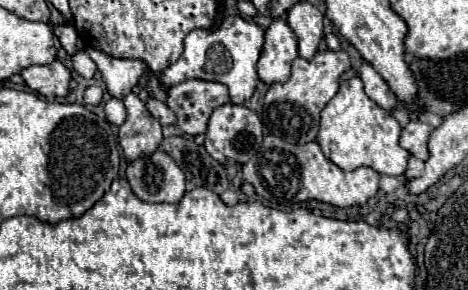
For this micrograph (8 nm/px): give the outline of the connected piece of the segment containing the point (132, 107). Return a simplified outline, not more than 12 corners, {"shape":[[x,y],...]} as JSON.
{"shape":[[137,94],[125,96],[119,126],[125,158],[153,154],[161,124]]}

